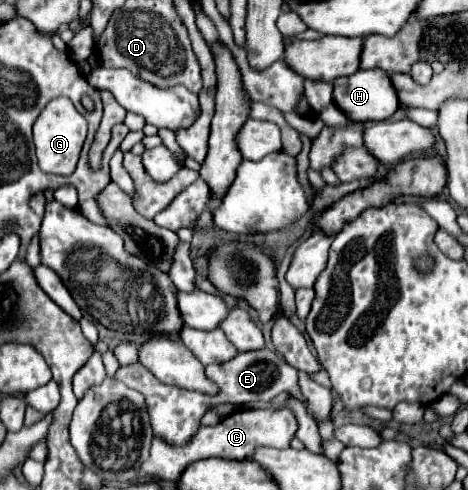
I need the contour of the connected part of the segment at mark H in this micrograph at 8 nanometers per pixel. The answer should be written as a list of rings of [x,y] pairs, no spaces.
[[[380,68],[358,70],[356,74],[348,78],[336,78],[334,80],[334,102],[350,120],[358,120],[358,122],[386,120],[400,108],[400,100],[396,96],[396,88],[390,80],[390,74],[386,74]]]

